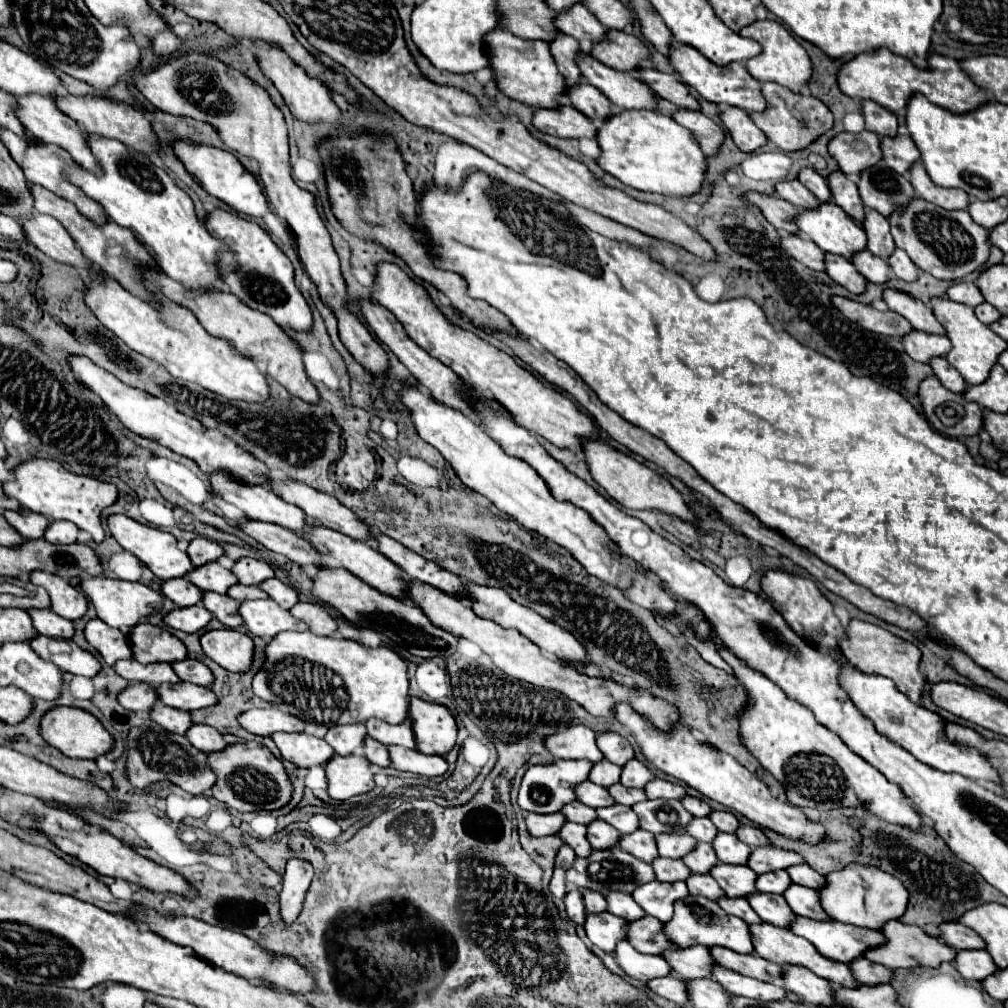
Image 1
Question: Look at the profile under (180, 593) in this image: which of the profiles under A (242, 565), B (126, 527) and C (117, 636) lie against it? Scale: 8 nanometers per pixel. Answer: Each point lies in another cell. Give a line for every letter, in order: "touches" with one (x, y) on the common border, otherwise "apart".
A: apart
B: touches (173, 577)
C: apart

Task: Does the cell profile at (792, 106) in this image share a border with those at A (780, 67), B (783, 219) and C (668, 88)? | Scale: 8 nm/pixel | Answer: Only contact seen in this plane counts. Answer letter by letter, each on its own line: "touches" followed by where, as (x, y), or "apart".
A: touches (782, 85)
B: apart
C: apart

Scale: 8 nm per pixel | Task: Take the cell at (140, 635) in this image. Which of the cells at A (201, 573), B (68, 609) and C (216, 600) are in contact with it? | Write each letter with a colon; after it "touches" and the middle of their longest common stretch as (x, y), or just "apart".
A: apart
B: apart
C: apart

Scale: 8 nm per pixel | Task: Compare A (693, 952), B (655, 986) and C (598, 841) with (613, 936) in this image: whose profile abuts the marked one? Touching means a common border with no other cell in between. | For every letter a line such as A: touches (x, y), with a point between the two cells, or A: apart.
A: apart
B: apart
C: apart

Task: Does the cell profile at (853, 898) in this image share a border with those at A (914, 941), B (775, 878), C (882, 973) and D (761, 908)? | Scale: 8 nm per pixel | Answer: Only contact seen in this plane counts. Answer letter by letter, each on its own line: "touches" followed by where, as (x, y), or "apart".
A: touches (887, 921)
B: apart
C: apart
D: apart

